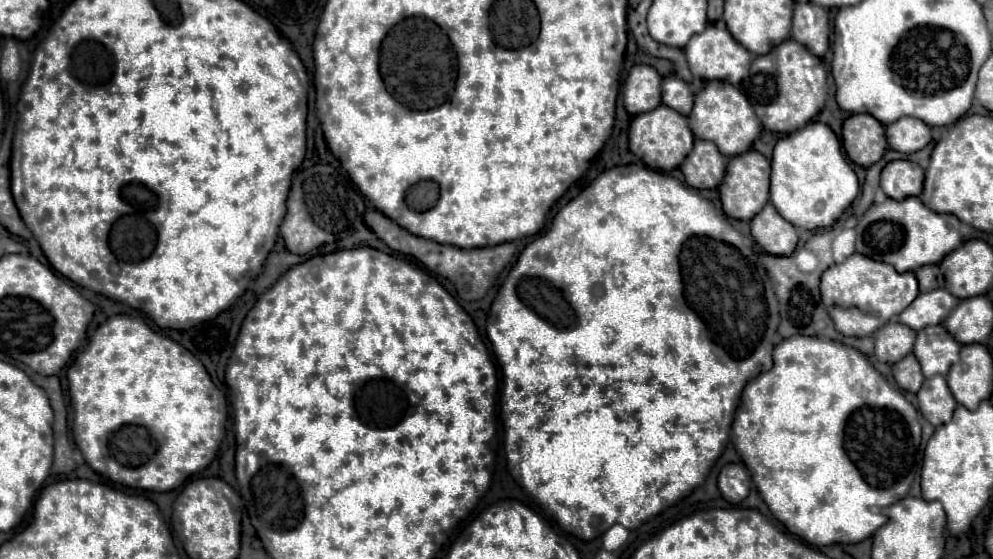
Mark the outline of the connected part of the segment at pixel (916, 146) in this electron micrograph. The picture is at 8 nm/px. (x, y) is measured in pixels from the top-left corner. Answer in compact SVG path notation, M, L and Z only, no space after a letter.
M903 117L887 125L888 148L901 153L915 153L931 143L931 129L915 117Z

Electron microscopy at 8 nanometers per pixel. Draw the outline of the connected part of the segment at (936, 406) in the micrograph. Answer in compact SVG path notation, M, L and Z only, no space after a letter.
M935 375L935 377L925 379L923 387L917 393L917 399L919 399L919 411L935 427L949 423L951 415L957 407L943 375Z

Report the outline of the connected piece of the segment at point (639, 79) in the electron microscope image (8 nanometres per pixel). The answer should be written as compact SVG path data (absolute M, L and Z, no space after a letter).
M635 65L623 85L623 101L629 115L653 111L661 105L661 75L649 65Z

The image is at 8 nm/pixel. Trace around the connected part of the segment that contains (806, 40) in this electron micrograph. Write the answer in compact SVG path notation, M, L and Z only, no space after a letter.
M797 3L791 39L803 43L813 55L823 57L829 49L829 15L813 3Z

